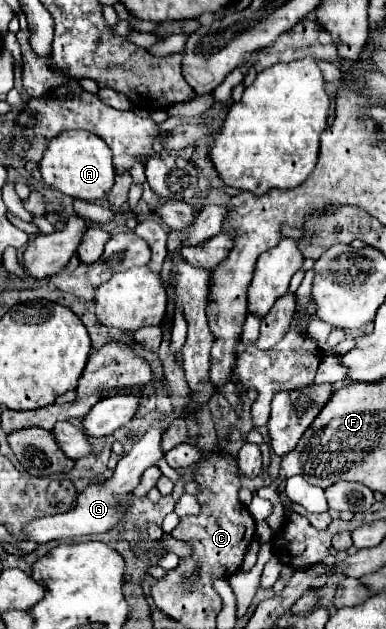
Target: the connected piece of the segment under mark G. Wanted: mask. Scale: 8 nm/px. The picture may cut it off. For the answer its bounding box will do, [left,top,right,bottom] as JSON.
[21,406,181,544]

